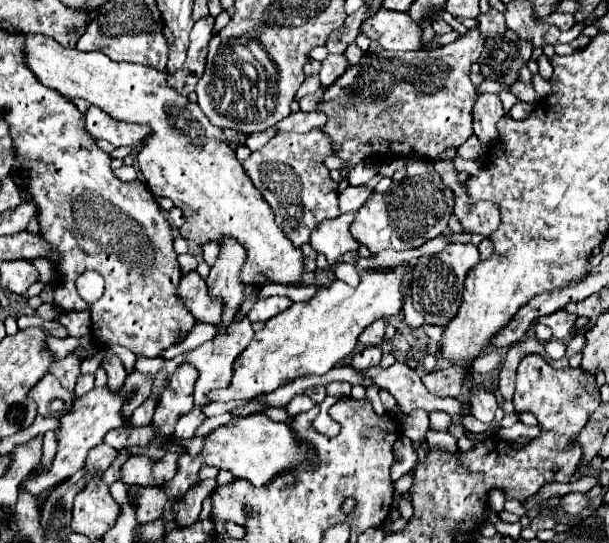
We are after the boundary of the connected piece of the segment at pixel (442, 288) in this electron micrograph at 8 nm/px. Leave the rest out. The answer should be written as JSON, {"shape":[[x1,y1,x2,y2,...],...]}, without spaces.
{"shape":[[452,243,444,251,430,255,430,257,420,257,418,265,412,273,412,305,414,309,424,317,428,325,440,325,446,327,454,315,458,313,462,305,462,289,464,289,464,279,468,271,482,263,478,247,472,243]]}

